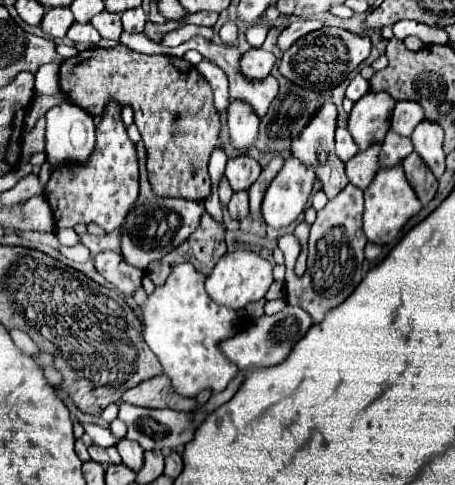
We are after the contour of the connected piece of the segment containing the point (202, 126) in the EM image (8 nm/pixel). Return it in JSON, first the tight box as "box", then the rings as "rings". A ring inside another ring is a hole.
{"box":[59,44,219,202],"rings":[[[123,44],[115,48],[89,48],[79,52],[77,56],[65,60],[59,70],[59,86],[61,90],[85,108],[89,114],[101,114],[103,106],[109,100],[117,100],[121,106],[129,104],[135,110],[135,124],[141,132],[141,138],[147,148],[147,170],[149,182],[153,192],[159,196],[173,196],[173,198],[187,198],[203,202],[211,194],[211,178],[207,172],[209,156],[219,144],[219,114],[213,104],[211,86],[207,80],[195,70],[195,66],[187,64],[185,60],[171,58],[171,56],[147,56],[139,54]],[[177,128],[177,138],[171,138],[173,130]]]}

